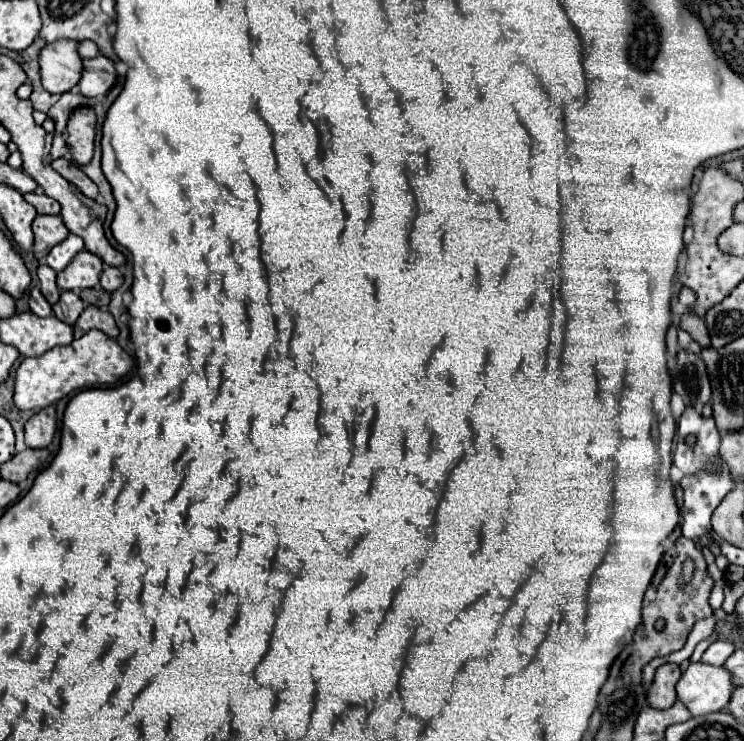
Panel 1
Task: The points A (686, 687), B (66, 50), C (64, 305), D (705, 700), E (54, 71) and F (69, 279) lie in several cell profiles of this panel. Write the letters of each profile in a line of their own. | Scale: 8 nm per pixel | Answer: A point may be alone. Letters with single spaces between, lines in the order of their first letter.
A D
B E
C
F

